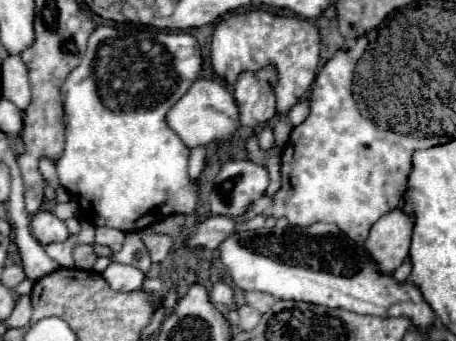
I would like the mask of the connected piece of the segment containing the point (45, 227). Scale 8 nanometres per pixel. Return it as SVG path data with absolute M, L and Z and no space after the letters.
M38 211L34 217L32 217L32 235L42 243L42 245L48 245L48 243L54 243L54 241L66 241L68 239L68 229L66 229L66 223L58 217L54 217L52 213L48 211Z

